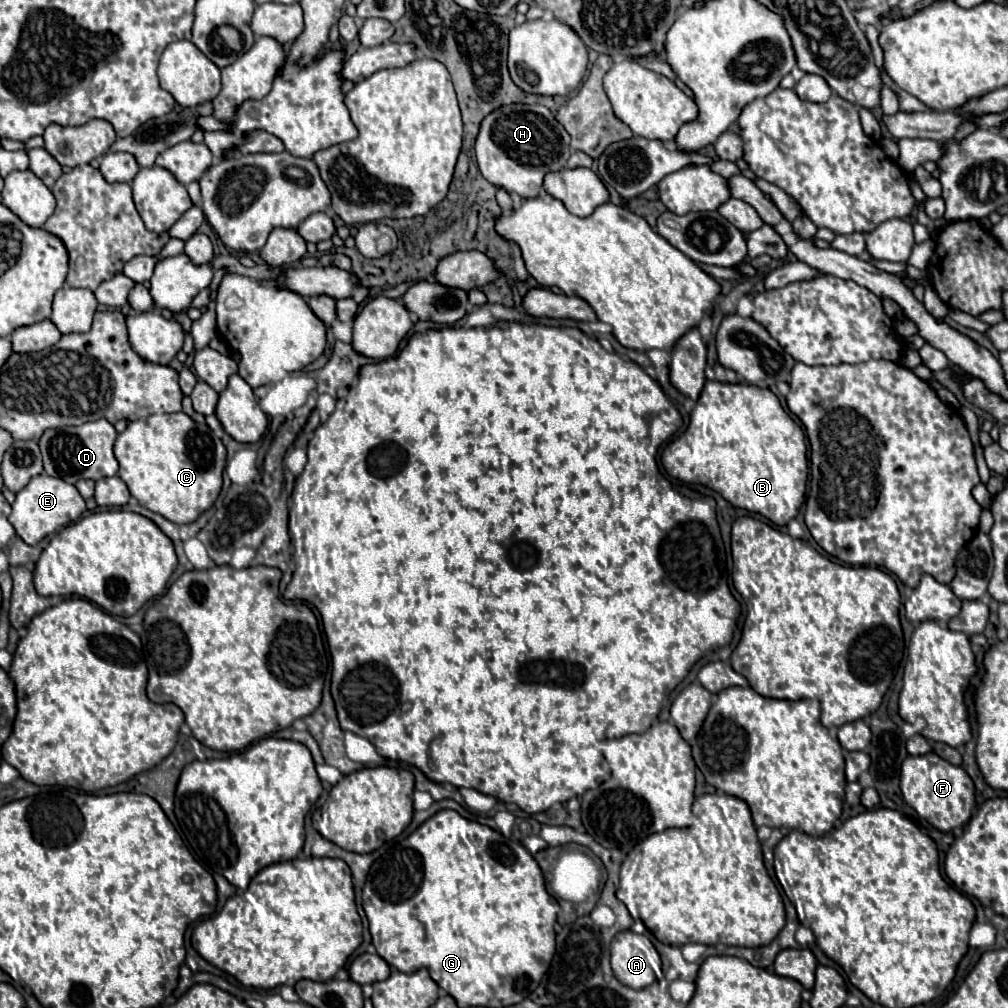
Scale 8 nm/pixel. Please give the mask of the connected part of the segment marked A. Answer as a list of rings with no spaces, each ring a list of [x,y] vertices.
[[[631,930],[613,938],[610,964],[617,980],[629,988],[645,988],[664,978],[662,961],[654,945],[645,935]]]

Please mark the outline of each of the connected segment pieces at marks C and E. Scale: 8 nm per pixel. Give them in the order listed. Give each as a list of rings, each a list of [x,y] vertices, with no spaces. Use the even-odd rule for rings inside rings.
[[[153,414],[143,420],[131,422],[125,432],[121,432],[115,440],[115,458],[119,462],[119,478],[127,484],[131,496],[139,500],[151,512],[161,514],[163,518],[179,524],[187,524],[197,520],[207,508],[217,500],[223,486],[223,468],[225,468],[225,446],[213,434],[207,424],[193,422],[187,414]]]
[[[39,474],[29,480],[29,484],[17,492],[17,498],[13,502],[13,512],[9,516],[9,522],[13,524],[15,532],[31,546],[41,542],[47,534],[53,534],[61,526],[67,526],[75,522],[85,512],[85,500],[77,492],[73,484],[67,484],[61,478],[53,478],[47,474]]]

